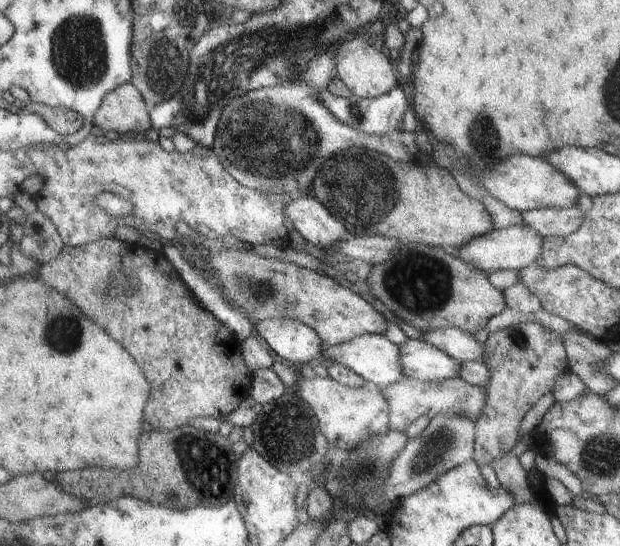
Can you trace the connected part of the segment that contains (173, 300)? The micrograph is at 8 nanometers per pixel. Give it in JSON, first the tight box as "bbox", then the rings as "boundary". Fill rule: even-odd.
{"bbox":[38,238,254,428],"boundary":[[[98,238],[78,248],[66,246],[54,262],[40,268],[38,280],[70,298],[142,366],[152,384],[152,396],[144,414],[154,428],[184,428],[200,418],[224,420],[250,398],[254,372],[246,364],[244,342],[200,304],[164,250],[154,250],[140,242],[126,244],[116,238]]]}

